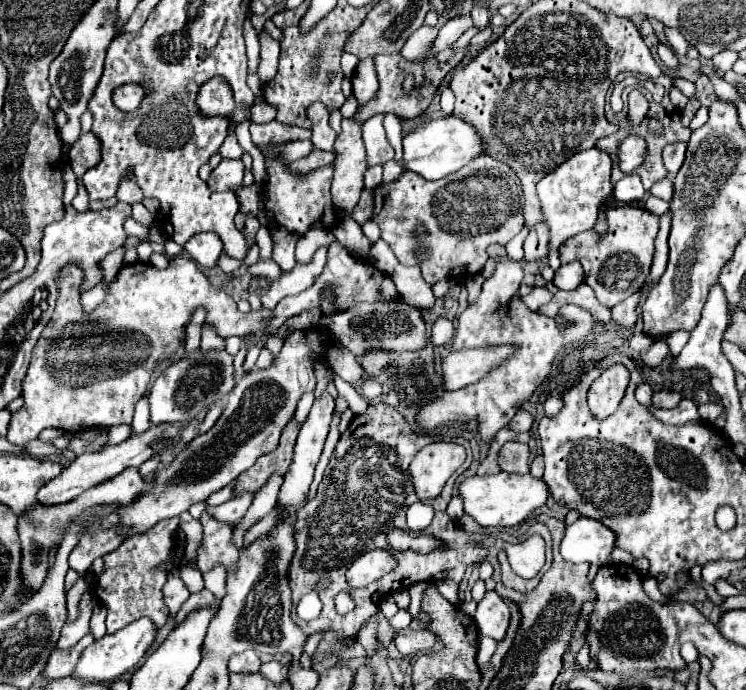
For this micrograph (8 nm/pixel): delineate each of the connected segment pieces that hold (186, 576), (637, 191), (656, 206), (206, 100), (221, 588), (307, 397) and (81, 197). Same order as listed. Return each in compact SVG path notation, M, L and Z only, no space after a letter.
M180 566L178 570L181 579L191 593L196 593L204 589L202 573L196 570L196 568Z
M630 173L624 179L620 179L614 187L614 199L622 203L632 203L632 201L642 201L646 197L646 191L642 187L642 181L638 175Z
M648 197L648 201L646 201L646 209L650 211L650 213L654 213L654 215L664 215L668 209L670 209L670 203L668 201L662 201L662 199L658 199L658 197Z
M212 77L200 87L196 105L198 105L200 115L226 117L226 113L234 109L234 97L230 97L230 87L222 81L222 77Z
M216 565L212 571L204 573L204 581L206 581L208 591L212 591L216 597L224 599L224 595L226 595L226 571L222 565Z
M310 391L310 393L304 393L304 395L300 397L300 401L298 401L298 407L296 407L296 421L298 421L298 423L306 419L306 413L310 411L310 407L312 407L312 401L314 401L314 391Z
M78 179L78 193L72 199L72 207L76 211L88 211L88 193L86 193L86 189L84 189L84 185L82 185L80 179Z

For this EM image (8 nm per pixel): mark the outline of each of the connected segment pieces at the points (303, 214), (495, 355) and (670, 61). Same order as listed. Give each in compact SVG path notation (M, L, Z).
M280 155L274 159L266 159L266 173L268 173L268 183L264 187L266 209L274 211L276 225L296 235L304 235L306 231L310 231L314 223L322 219L324 219L324 227L332 225L336 221L336 211L330 201L330 183L332 183L332 173L334 173L332 169L334 167L328 165L328 167L314 169L306 175L294 175Z
M510 345L490 347L490 349L466 349L458 353L450 353L442 359L442 389L456 391L478 377L484 377L490 365L500 365L512 353Z
M658 45L658 57L660 57L660 61L666 65L666 67L670 67L672 71L676 71L678 67L680 67L680 63L678 63L678 59L676 59L676 53L668 47L668 45Z

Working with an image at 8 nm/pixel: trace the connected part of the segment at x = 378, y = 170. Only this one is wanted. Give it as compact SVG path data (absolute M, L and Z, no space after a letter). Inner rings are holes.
M374 165L374 167L368 167L366 171L366 187L368 189L374 189L382 183L382 165Z

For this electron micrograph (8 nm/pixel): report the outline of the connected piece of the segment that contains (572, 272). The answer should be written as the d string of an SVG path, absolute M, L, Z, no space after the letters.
M578 261L560 265L560 269L554 273L554 285L558 289L572 291L582 283L584 283L584 273L582 273L582 265L578 265Z

